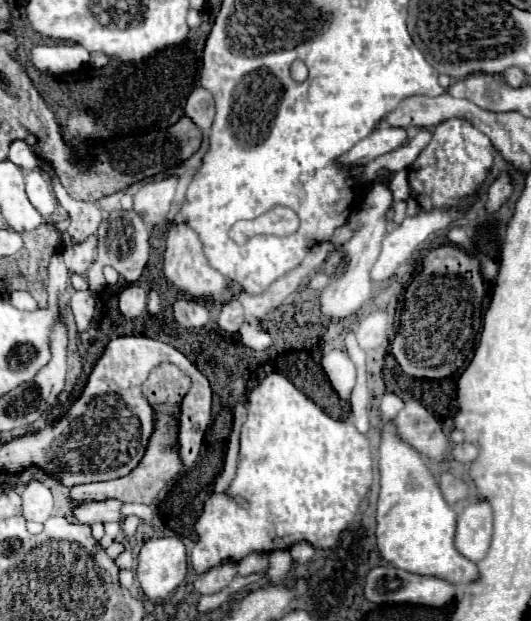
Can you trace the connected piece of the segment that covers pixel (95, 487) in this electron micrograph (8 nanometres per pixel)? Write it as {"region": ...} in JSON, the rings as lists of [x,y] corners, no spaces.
{"region":[[[174,364],[156,366],[142,386],[142,394],[154,410],[154,430],[148,440],[144,458],[130,474],[126,474],[122,478],[70,488],[68,498],[74,504],[106,500],[106,498],[118,498],[124,502],[152,502],[158,496],[158,492],[168,482],[172,482],[182,470],[182,460],[180,460],[180,452],[178,452],[178,414],[180,414],[180,402],[188,390],[190,390],[190,378],[180,368],[176,368]]]}

